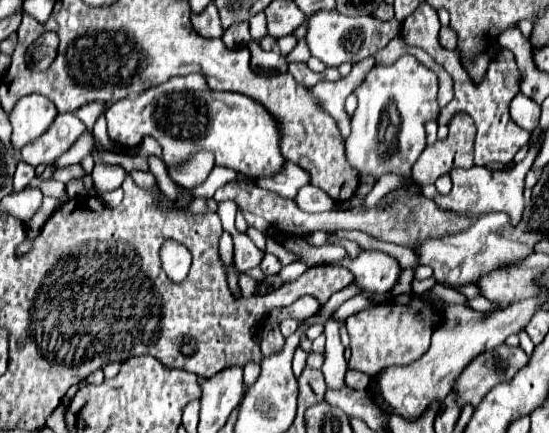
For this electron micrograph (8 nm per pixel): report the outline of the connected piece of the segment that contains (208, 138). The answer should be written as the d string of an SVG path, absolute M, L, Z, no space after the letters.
M201 74L171 78L163 86L115 102L107 110L107 134L123 148L135 148L147 136L155 138L163 148L163 162L169 166L183 162L193 152L209 150L215 154L217 166L259 178L275 174L285 162L279 150L277 122L265 114L263 106L243 94L209 90Z

